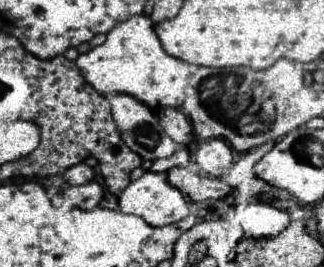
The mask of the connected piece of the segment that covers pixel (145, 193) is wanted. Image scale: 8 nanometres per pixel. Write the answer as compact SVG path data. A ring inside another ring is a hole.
M146 172L144 176L140 176L138 180L132 180L122 190L118 198L118 210L136 214L150 226L168 226L168 224L176 224L184 220L186 216L190 216L190 206L186 198L166 182L166 174L154 174L154 172Z

